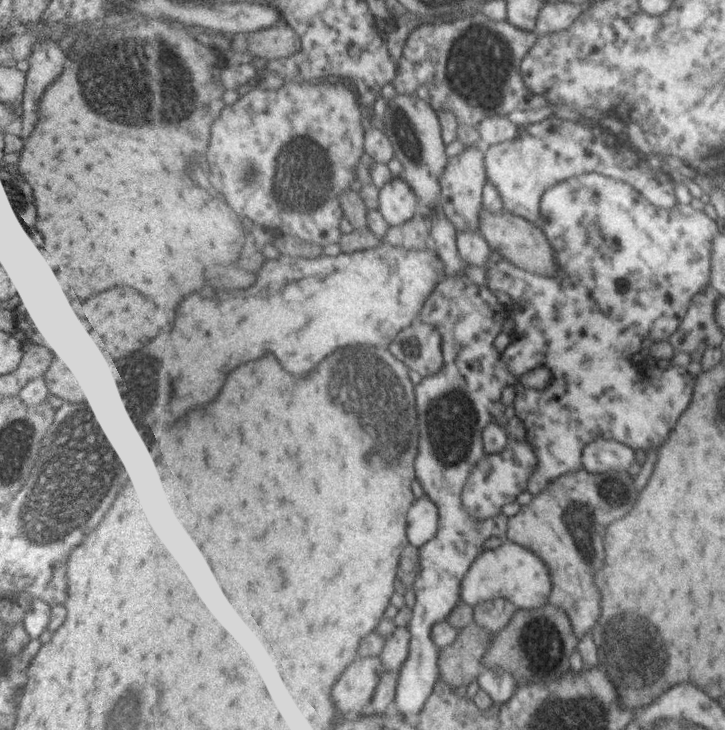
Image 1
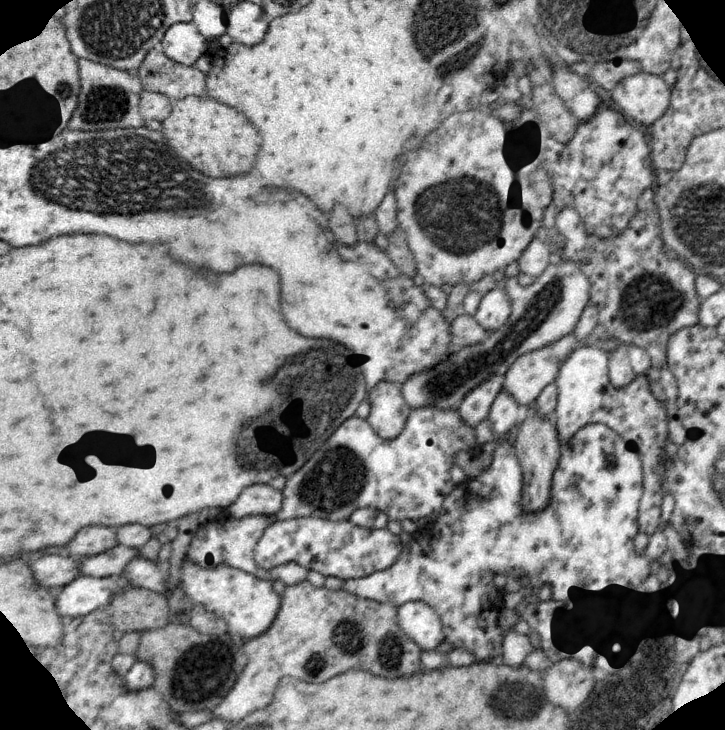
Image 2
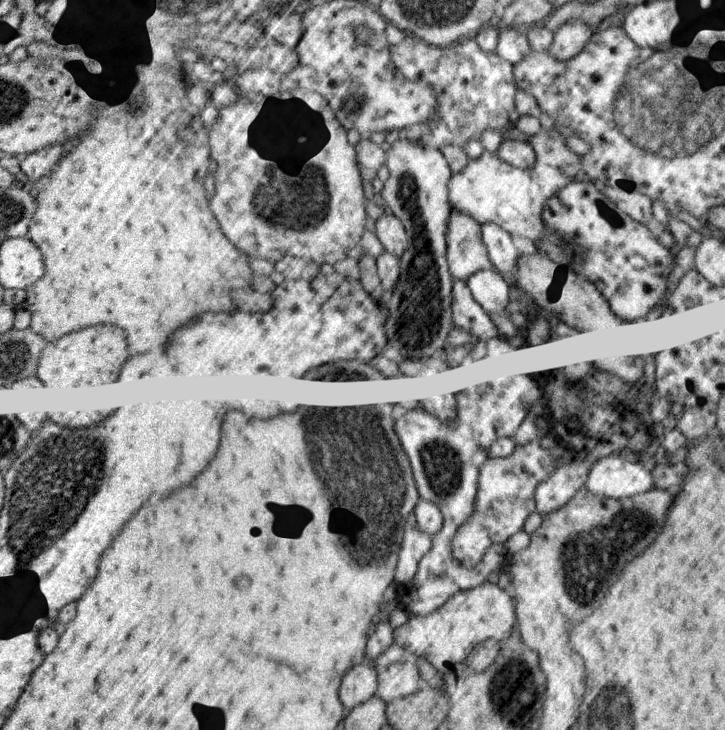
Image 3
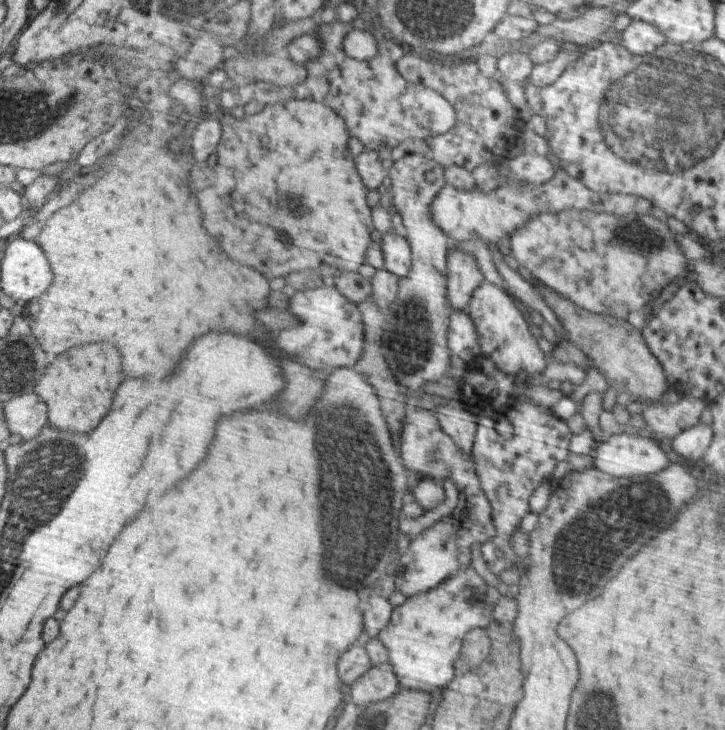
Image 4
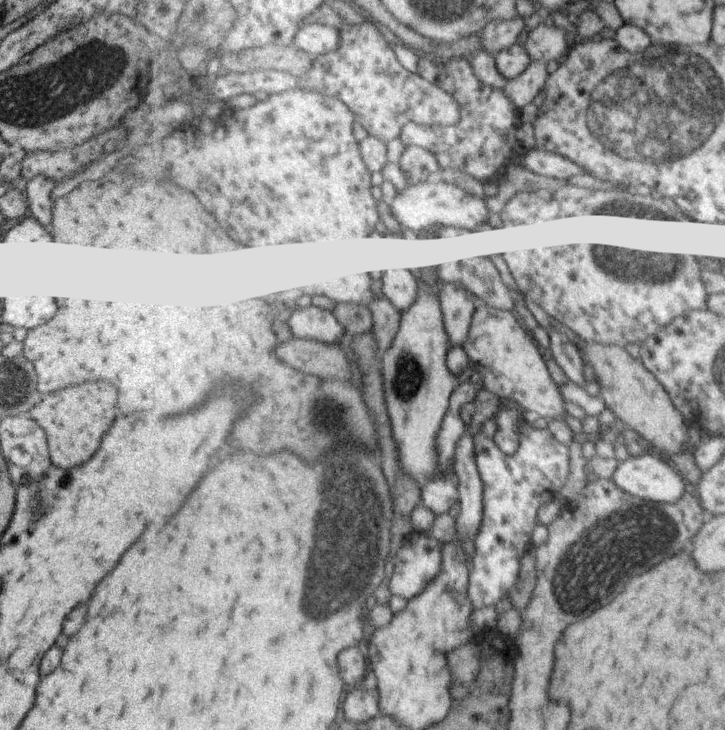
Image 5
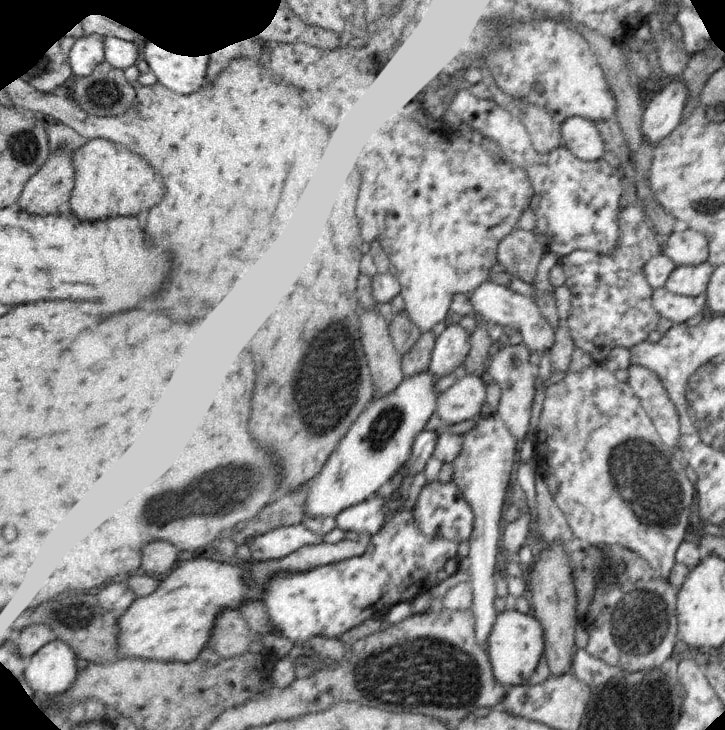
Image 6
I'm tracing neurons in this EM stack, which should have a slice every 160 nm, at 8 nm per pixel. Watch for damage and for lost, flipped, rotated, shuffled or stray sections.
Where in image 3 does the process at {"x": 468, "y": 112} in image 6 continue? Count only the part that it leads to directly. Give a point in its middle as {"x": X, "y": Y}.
{"x": 333, "y": 60}

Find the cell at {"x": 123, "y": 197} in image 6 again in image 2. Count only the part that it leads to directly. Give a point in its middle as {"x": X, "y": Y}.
{"x": 206, "y": 133}

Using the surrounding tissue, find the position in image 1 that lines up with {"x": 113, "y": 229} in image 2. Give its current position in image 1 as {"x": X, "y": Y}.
{"x": 107, "y": 508}

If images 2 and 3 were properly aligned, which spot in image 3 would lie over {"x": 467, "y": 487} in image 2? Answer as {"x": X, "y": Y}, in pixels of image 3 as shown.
{"x": 521, "y": 338}

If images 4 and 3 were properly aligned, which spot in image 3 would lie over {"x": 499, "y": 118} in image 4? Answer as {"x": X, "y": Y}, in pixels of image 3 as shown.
{"x": 497, "y": 107}

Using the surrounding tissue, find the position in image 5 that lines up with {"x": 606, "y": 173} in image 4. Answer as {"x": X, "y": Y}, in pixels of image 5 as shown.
{"x": 606, "y": 162}

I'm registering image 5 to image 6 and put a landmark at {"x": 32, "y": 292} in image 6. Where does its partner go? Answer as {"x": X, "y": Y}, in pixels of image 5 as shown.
{"x": 94, "y": 570}

